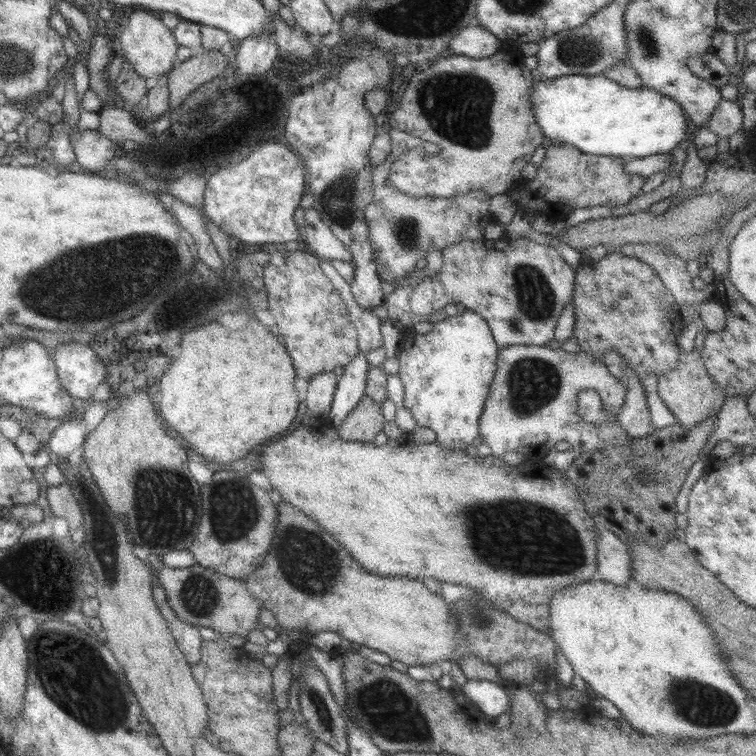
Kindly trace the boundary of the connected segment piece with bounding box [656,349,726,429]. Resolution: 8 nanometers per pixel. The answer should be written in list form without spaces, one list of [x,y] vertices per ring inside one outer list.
[[[691,351],[690,354],[682,353],[677,359],[677,364],[671,370],[656,377],[657,394],[665,406],[675,417],[676,423],[681,428],[689,429],[707,418],[715,417],[725,400],[725,393],[721,387],[711,380],[705,370],[700,352]]]

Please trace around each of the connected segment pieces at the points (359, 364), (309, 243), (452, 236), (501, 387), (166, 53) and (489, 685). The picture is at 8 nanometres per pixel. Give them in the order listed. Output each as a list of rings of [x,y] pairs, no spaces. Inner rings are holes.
[[[361,350],[349,364],[343,367],[341,377],[336,382],[331,406],[327,412],[327,417],[336,430],[343,419],[357,406],[361,397],[365,395],[364,388],[368,368],[369,364]]]
[[[312,206],[304,209],[303,222],[300,240],[305,252],[315,255],[320,261],[352,262],[350,250],[323,224]]]
[[[390,129],[388,135],[391,139],[391,151],[385,160],[371,170],[373,196],[365,207],[364,220],[368,227],[377,276],[384,283],[400,284],[415,269],[415,262],[424,258],[430,244],[443,249],[460,240],[481,241],[484,239],[485,227],[493,222],[493,216],[487,208],[490,196],[481,190],[443,198],[412,197],[393,188],[387,182],[387,171],[397,156],[415,147],[423,147],[426,153],[435,154],[439,152],[439,146],[397,129]]]
[[[511,345],[498,349],[496,356],[496,369],[490,384],[487,400],[484,402],[481,416],[479,417],[479,435],[483,447],[491,457],[502,458],[510,450],[521,451],[529,454],[538,446],[554,448],[559,441],[567,441],[573,452],[587,451],[590,453],[609,443],[626,445],[630,437],[615,423],[603,423],[593,426],[593,423],[584,421],[576,413],[577,393],[591,390],[600,397],[602,408],[606,412],[619,412],[626,395],[626,388],[621,384],[602,363],[591,353],[578,351],[570,353],[563,349],[548,348],[547,346]]]
[[[134,9],[127,18],[119,37],[119,47],[124,60],[132,65],[133,70],[143,78],[159,78],[174,67],[177,43],[172,31],[167,29],[161,19],[149,14],[145,9]]]
[[[469,680],[461,686],[461,692],[484,715],[497,717],[509,712],[509,698],[501,683],[487,680]]]

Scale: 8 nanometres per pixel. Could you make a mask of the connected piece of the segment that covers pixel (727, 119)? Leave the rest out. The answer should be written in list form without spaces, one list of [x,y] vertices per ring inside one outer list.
[[[720,99],[718,107],[712,112],[711,118],[700,127],[707,127],[719,138],[728,138],[735,134],[741,126],[741,107],[739,103]]]

